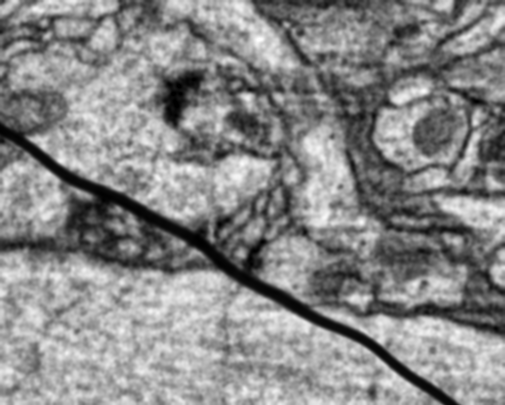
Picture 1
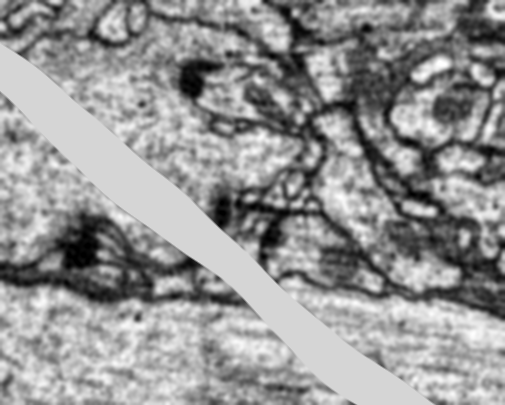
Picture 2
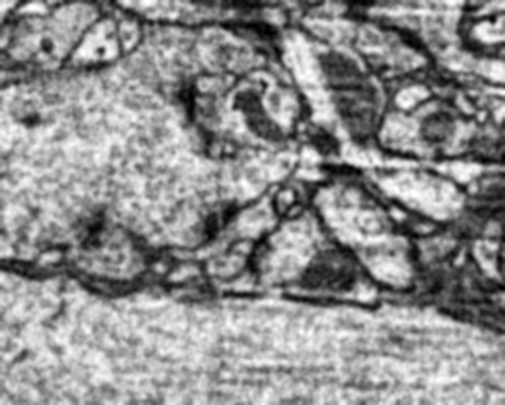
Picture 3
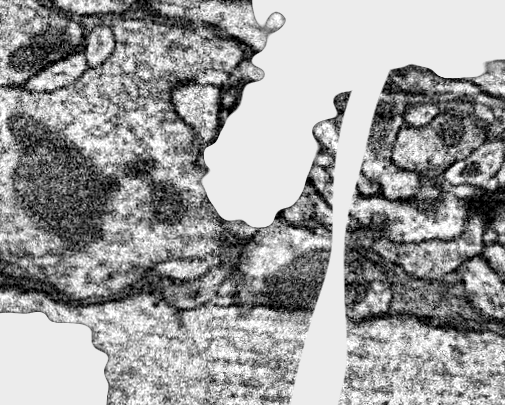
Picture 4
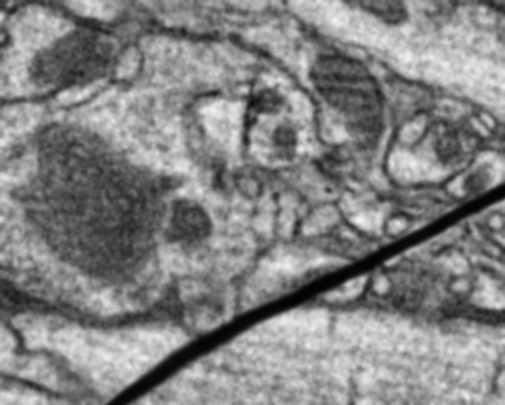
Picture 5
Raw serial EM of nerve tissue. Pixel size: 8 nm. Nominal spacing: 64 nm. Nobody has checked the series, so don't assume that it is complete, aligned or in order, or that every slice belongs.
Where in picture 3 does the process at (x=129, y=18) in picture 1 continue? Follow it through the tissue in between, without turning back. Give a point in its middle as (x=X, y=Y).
(x=129, y=30)

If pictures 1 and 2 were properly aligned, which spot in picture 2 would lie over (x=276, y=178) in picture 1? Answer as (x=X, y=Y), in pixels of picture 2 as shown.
(x=294, y=155)

